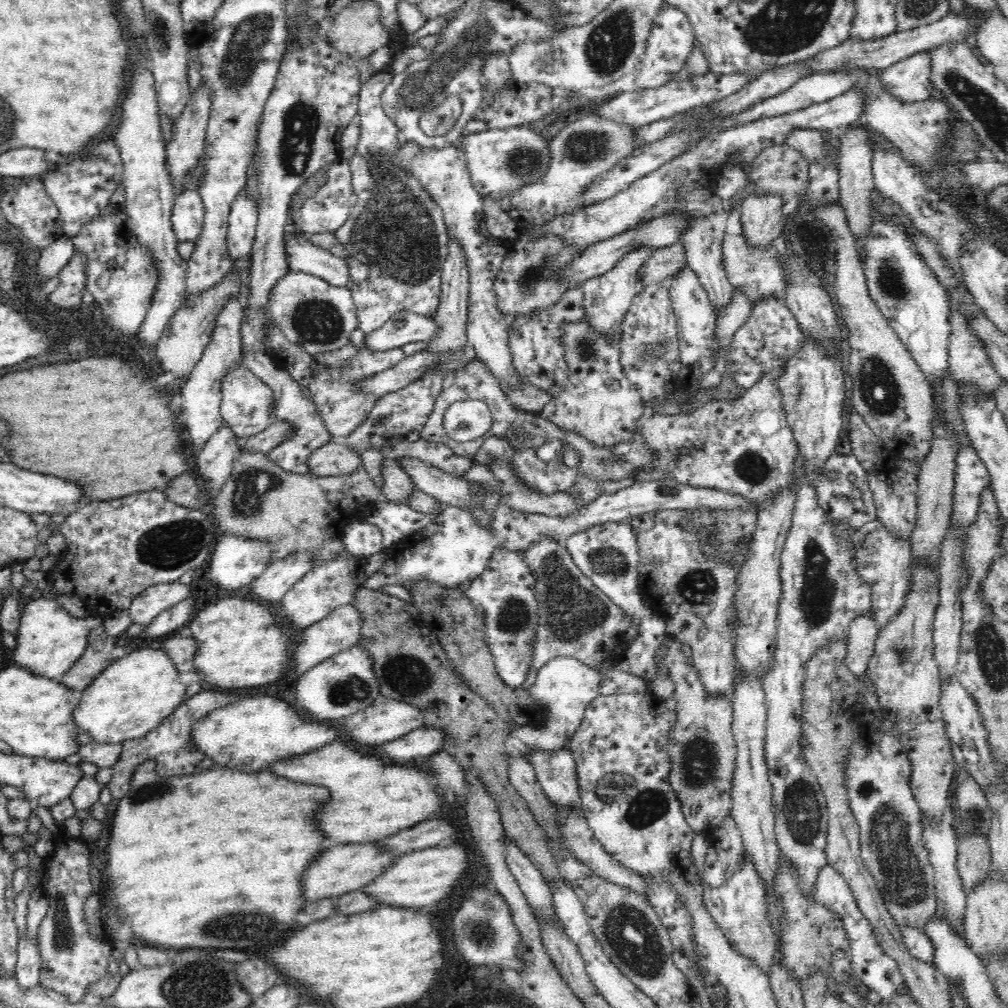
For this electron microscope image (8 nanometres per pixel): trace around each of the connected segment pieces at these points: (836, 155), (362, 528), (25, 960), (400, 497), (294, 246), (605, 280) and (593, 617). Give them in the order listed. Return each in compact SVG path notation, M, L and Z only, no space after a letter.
M798 128L798 130L790 132L786 142L790 147L798 150L810 164L822 162L822 160L826 162L830 158L837 162L837 166L840 164L840 142L837 142L834 147L830 147L822 139L822 134L816 130Z
M366 521L348 523L343 532L343 543L346 550L356 557L369 557L384 550L380 527Z
M27 934L19 940L15 979L22 988L34 988L39 984L41 960L38 941L27 939Z
M385 455L381 464L381 475L383 478L382 491L388 501L405 504L412 491L416 489L415 484L398 461L388 459Z
M286 230L285 251L290 271L312 274L332 286L350 288L354 285L350 281L350 269L344 258L318 248L304 236L294 236L290 230Z
M638 245L620 258L620 262L610 272L580 284L585 294L584 306L585 314L588 315L588 322L596 329L596 333L602 333L602 335L610 337L612 341L618 341L618 346L622 334L623 318L628 308L630 308L632 299L640 290L638 286L639 271L646 259L652 254L652 251L648 245Z
M542 537L535 543L532 543L522 554L523 561L533 572L535 583L533 591L538 604L538 634L532 644L532 662L526 681L520 688L528 690L536 678L540 668L546 664L548 659L558 658L558 656L568 656L576 658L603 676L603 682L600 686L600 692L606 696L616 693L626 693L628 695L638 695L650 693L651 682L645 679L622 673L621 671L611 670L609 663L615 656L616 646L624 645L631 634L632 619L624 615L624 611L611 601L609 596L594 586L594 583L576 566L568 549L558 543L554 537Z

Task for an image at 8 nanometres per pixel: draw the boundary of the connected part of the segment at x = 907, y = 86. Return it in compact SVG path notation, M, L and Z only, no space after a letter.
M917 52L881 71L881 83L900 101L918 102L932 97L932 53Z

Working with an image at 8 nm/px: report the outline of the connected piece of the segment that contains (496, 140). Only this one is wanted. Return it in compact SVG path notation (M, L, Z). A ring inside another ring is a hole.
M528 126L512 127L502 130L484 130L478 134L468 134L460 138L466 156L469 175L474 189L482 198L490 198L496 203L500 198L514 196L518 188L530 186L537 181L550 164L550 142L532 131Z

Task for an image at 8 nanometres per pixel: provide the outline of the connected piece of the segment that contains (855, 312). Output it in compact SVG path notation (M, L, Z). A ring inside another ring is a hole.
M824 204L813 212L816 220L826 226L835 242L836 278L832 288L838 298L840 320L848 328L850 364L846 373L853 383L852 408L866 420L872 432L895 452L895 457L903 455L902 460L921 464L931 451L932 424L936 418L932 409L932 387L906 345L872 300L858 254L856 237L841 205Z

